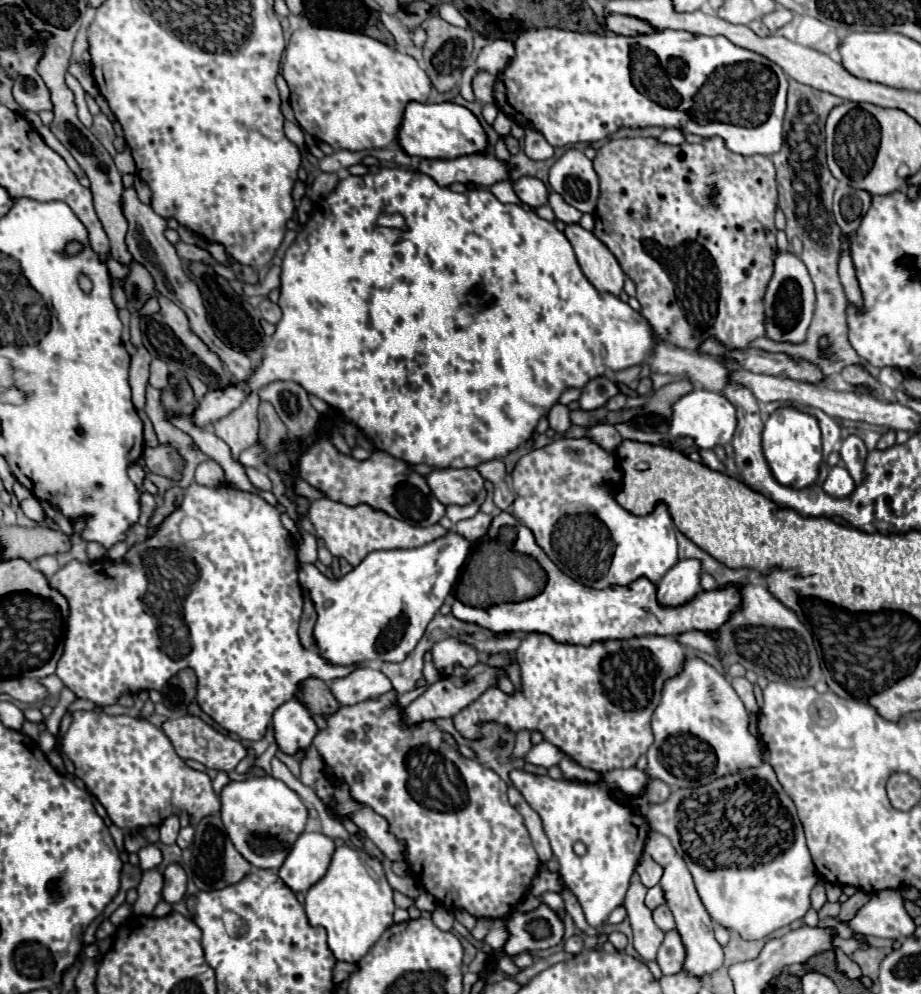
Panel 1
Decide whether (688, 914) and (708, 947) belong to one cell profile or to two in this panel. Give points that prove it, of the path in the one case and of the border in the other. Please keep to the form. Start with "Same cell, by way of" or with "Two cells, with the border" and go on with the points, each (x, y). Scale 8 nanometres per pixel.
Same cell, by way of (697, 930)

